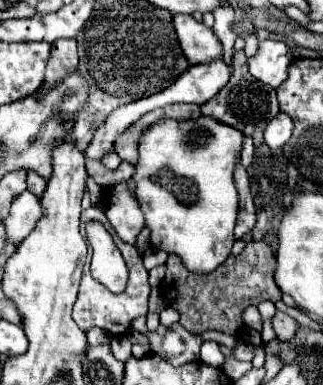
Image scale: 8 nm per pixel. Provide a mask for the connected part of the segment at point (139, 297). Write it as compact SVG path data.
M91 206L82 211L80 218L81 234L85 235L84 229L86 223L90 220L100 221L112 235L114 243L118 249L122 251L122 255L124 255L124 259L126 259L126 265L128 265L128 271L130 271L130 281L128 281L126 291L122 291L122 293L112 293L112 291L108 291L104 285L100 285L98 281L94 281L92 275L90 275L92 250L88 247L86 263L83 268L82 279L79 285L76 303L74 303L72 317L74 317L74 321L78 323L78 327L84 329L84 331L90 329L90 327L102 327L102 329L110 331L112 335L124 335L124 333L130 329L130 323L132 323L138 315L146 315L146 313L148 313L148 295L150 295L148 271L146 271L144 265L142 265L142 257L140 257L140 253L138 253L138 259L136 259L136 247L124 243L118 237L116 231L112 229L112 226L108 222L108 219L104 217L104 211L102 211L100 207Z

